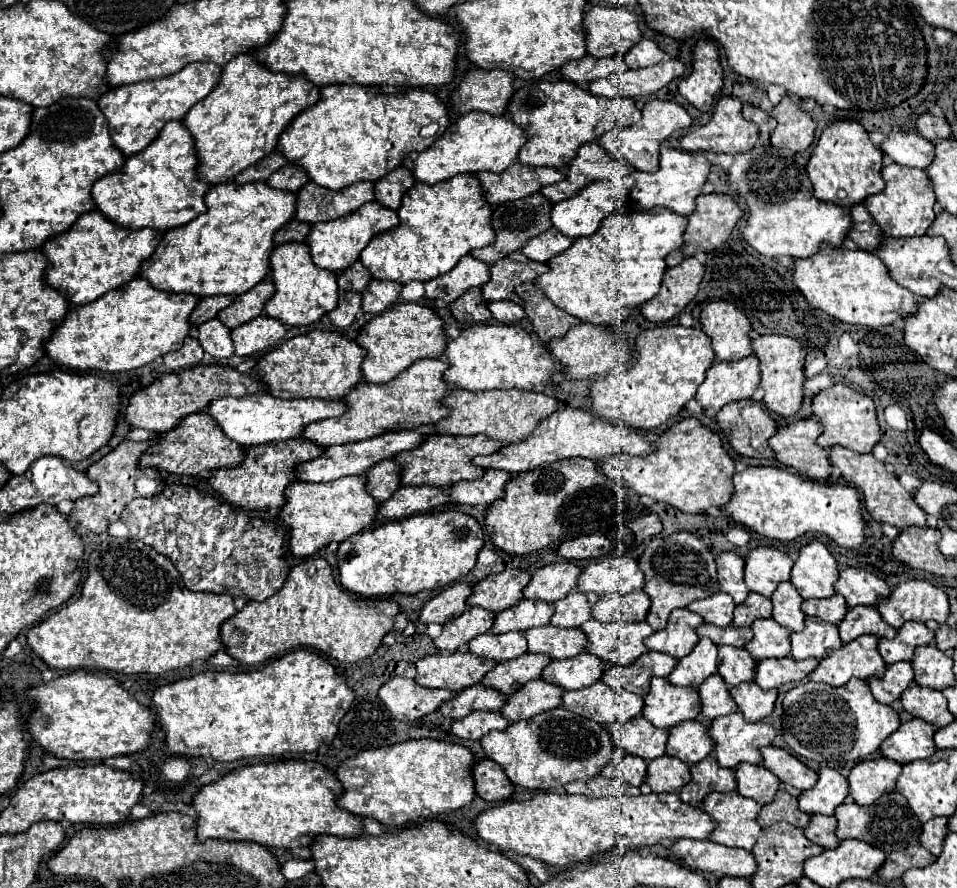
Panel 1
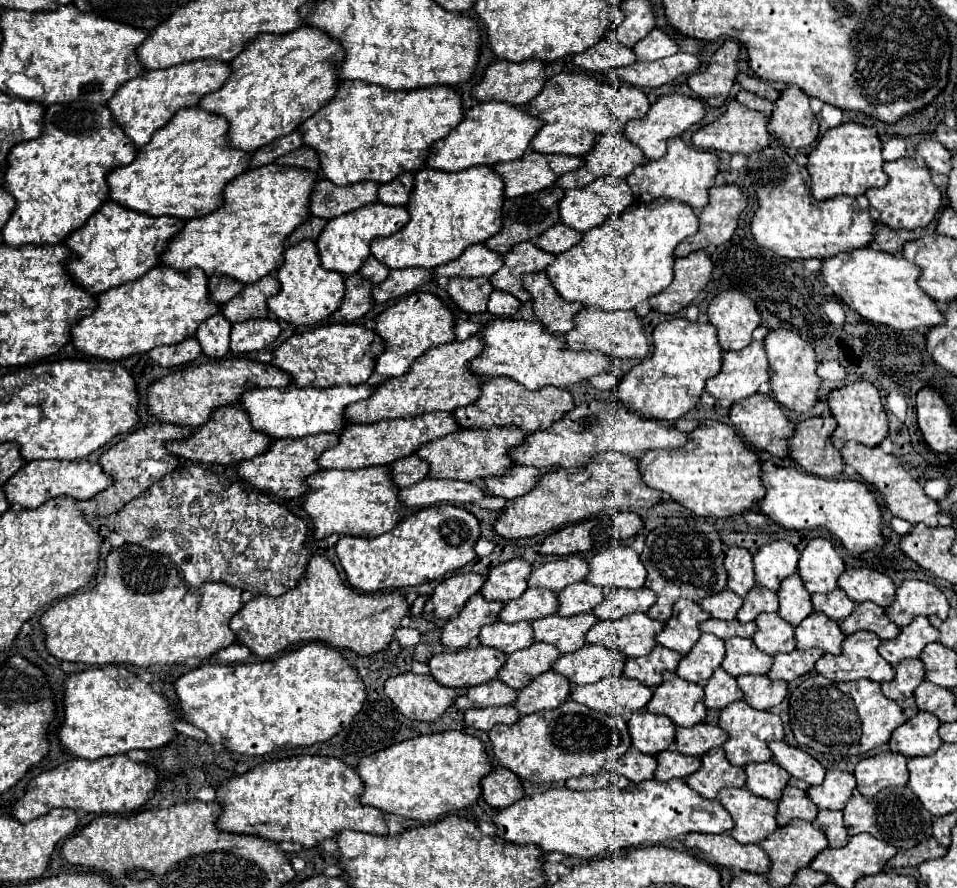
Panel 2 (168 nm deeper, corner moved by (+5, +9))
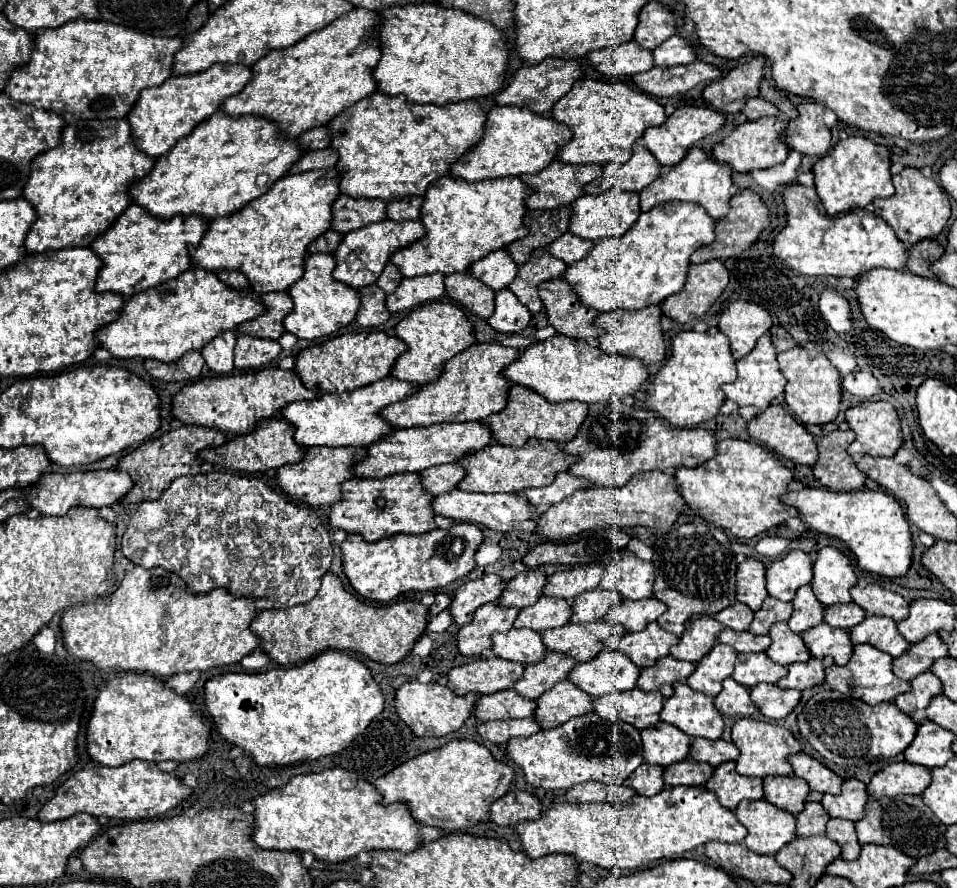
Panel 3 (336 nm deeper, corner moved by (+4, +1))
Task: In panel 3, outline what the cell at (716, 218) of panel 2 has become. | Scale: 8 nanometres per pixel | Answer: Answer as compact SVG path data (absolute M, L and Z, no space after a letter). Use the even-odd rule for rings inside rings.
M744 189L738 195L732 197L730 201L730 217L728 219L720 219L716 221L716 241L710 245L700 247L694 255L692 255L692 263L704 263L704 261L712 261L712 259L728 259L728 257L736 257L740 255L744 249L752 247L758 239L758 235L770 225L770 211L764 205L764 201L760 199L760 195L752 189Z

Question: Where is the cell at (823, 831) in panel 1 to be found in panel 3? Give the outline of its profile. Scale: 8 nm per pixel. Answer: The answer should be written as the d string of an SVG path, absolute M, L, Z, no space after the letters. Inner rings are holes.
M830 819L830 821L828 821L828 831L826 831L826 835L842 847L842 859L854 861L854 859L860 855L862 847L860 847L858 837L856 837L854 821Z

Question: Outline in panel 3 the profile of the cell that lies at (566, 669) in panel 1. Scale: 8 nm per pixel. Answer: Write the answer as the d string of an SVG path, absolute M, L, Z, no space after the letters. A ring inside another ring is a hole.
M604 649L596 659L578 663L568 679L592 697L622 693L636 687L640 669L620 651Z

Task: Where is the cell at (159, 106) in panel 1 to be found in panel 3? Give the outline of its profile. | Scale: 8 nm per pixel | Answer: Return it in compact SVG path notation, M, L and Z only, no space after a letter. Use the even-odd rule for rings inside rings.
M212 65L200 73L172 75L160 87L150 87L140 93L134 109L128 113L132 125L132 137L136 145L152 157L168 153L182 137L190 135L192 129L214 115L222 101L240 93L246 83L252 79L252 69L246 65Z

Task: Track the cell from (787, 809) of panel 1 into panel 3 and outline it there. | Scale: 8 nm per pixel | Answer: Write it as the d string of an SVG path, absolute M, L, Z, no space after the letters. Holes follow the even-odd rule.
M806 803L804 811L796 817L798 821L798 837L810 837L810 835L826 835L826 823L828 813L822 807L822 803Z

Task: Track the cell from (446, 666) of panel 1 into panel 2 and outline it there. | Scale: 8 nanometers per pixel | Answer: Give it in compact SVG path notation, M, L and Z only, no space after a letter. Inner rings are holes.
M495 647L461 649L455 653L439 653L429 659L429 673L445 687L473 687L497 677L507 655Z

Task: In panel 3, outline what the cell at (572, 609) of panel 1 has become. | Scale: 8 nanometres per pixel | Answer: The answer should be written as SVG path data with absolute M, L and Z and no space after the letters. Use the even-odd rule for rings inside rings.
M594 589L582 593L574 599L572 605L572 623L594 623L604 619L618 603L622 601L620 593L608 589Z

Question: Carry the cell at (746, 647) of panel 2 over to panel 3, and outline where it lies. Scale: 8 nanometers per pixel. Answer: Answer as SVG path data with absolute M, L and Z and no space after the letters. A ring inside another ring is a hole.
M740 653L732 677L750 689L762 681L778 683L786 673L788 669L778 663L772 663L772 659L766 653Z

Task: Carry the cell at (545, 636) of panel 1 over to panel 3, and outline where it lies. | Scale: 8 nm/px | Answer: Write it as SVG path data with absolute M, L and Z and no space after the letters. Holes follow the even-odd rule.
M610 621L568 623L564 627L544 631L542 641L550 651L558 651L574 657L578 663L586 663L606 647L608 637L624 633L626 629L620 623Z

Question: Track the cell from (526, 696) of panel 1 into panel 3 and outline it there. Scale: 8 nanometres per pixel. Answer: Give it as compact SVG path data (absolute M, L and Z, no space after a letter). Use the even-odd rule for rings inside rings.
M568 679L556 683L536 703L538 707L534 711L534 721L542 729L558 727L576 715L592 713L592 697Z

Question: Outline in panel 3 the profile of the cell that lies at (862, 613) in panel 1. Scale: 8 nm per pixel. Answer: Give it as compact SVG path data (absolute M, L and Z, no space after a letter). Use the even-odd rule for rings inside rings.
M866 617L860 625L850 629L850 637L854 645L870 643L892 657L904 655L910 647L910 643L900 635L896 621L892 621L890 617Z

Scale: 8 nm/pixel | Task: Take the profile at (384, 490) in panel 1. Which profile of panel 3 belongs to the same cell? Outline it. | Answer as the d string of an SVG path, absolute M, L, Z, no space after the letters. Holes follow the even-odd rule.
M452 463L452 465L440 465L440 467L426 469L424 473L420 473L420 477L428 493L440 495L452 489L458 489L458 483L466 477L466 471L460 463Z

